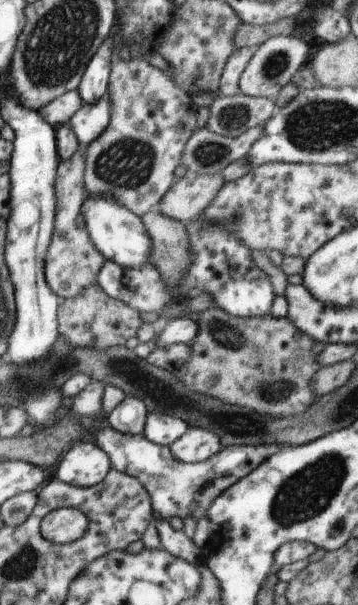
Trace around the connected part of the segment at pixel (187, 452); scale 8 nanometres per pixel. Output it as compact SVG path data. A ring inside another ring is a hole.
M191 428L169 446L172 455L184 463L207 460L222 449L219 438L205 428Z

